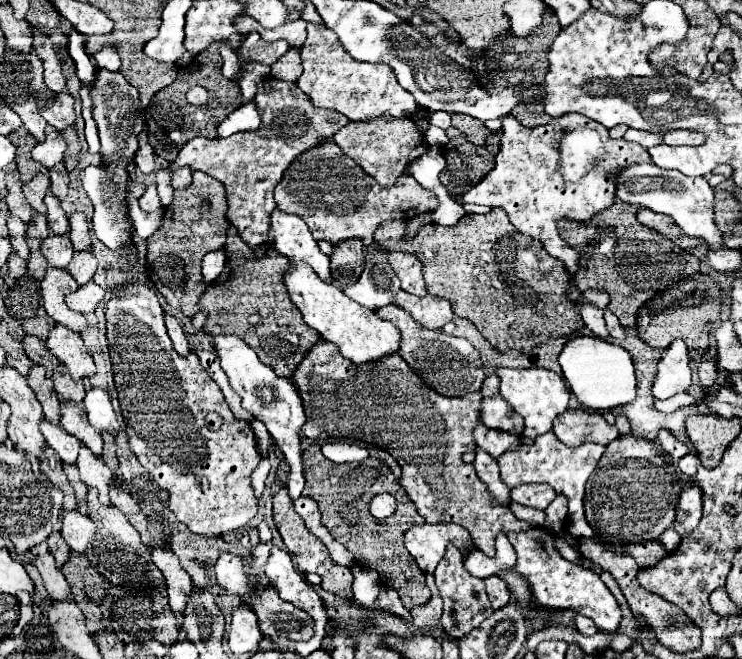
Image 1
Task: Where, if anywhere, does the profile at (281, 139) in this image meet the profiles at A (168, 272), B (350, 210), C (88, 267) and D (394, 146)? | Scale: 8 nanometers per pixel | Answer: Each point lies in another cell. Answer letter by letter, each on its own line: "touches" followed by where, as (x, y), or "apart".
A: touches (224, 189)
B: touches (289, 164)
C: apart
D: touches (339, 129)

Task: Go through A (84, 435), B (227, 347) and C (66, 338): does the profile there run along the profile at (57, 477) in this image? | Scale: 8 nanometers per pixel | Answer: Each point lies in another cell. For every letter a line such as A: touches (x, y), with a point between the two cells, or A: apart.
A: apart
B: apart
C: apart

